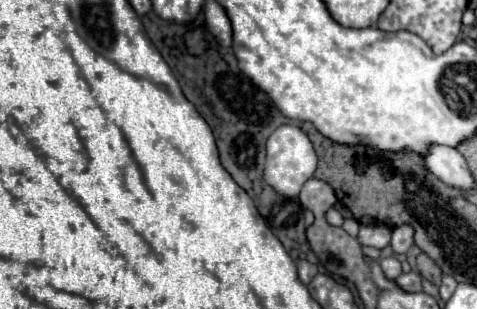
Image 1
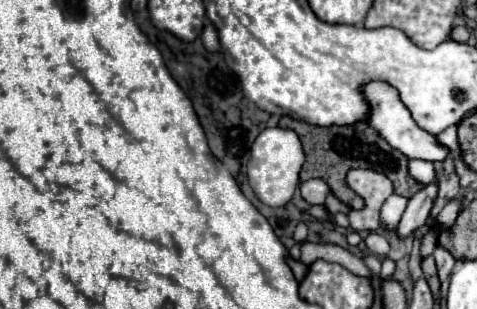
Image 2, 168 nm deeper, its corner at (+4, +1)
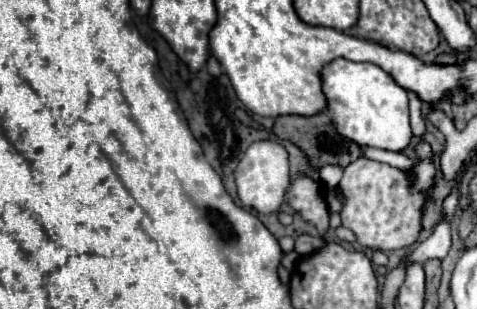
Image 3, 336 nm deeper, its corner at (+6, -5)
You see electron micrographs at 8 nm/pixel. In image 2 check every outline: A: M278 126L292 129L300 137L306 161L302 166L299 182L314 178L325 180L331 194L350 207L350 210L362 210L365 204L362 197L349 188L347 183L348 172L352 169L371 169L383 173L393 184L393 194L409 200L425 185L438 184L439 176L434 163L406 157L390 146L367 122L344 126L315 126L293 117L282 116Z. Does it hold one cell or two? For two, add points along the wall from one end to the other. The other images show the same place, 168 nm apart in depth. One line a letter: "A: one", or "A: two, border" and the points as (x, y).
A: two, border (410, 159), (407, 165), (409, 173), (425, 184)

